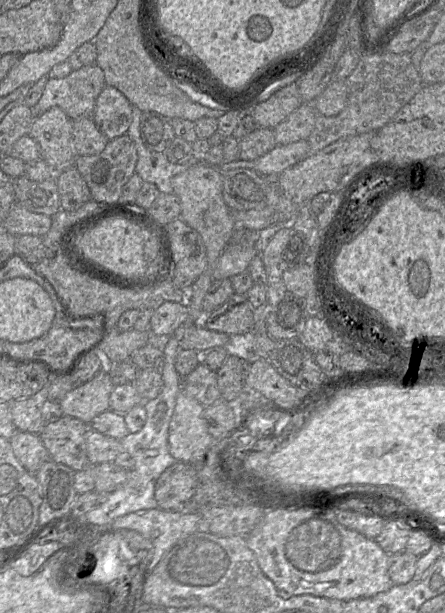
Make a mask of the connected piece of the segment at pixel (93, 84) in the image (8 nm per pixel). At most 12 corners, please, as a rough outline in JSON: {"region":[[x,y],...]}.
{"region":[[95,63],[48,79],[34,120],[52,107],[74,121],[92,118],[106,87]]}

